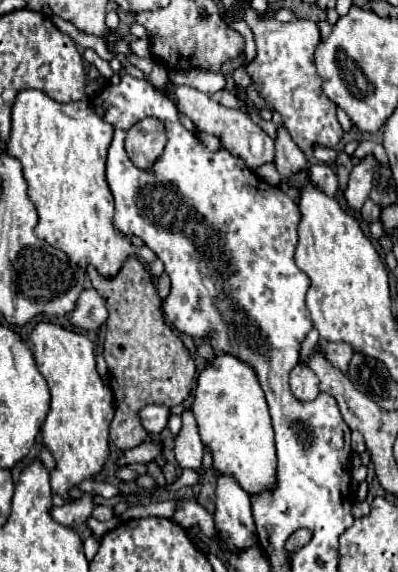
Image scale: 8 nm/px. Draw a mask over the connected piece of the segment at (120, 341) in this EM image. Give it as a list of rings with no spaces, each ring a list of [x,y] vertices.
[[[136,256],[126,258],[122,270],[112,280],[104,280],[94,268],[88,268],[88,276],[108,308],[104,358],[110,370],[110,382],[114,384],[112,392],[116,400],[110,436],[120,450],[130,450],[148,438],[148,432],[138,420],[138,410],[148,404],[182,404],[192,390],[196,364],[194,358],[190,358],[184,342],[164,322],[162,298],[156,292],[156,280]]]

